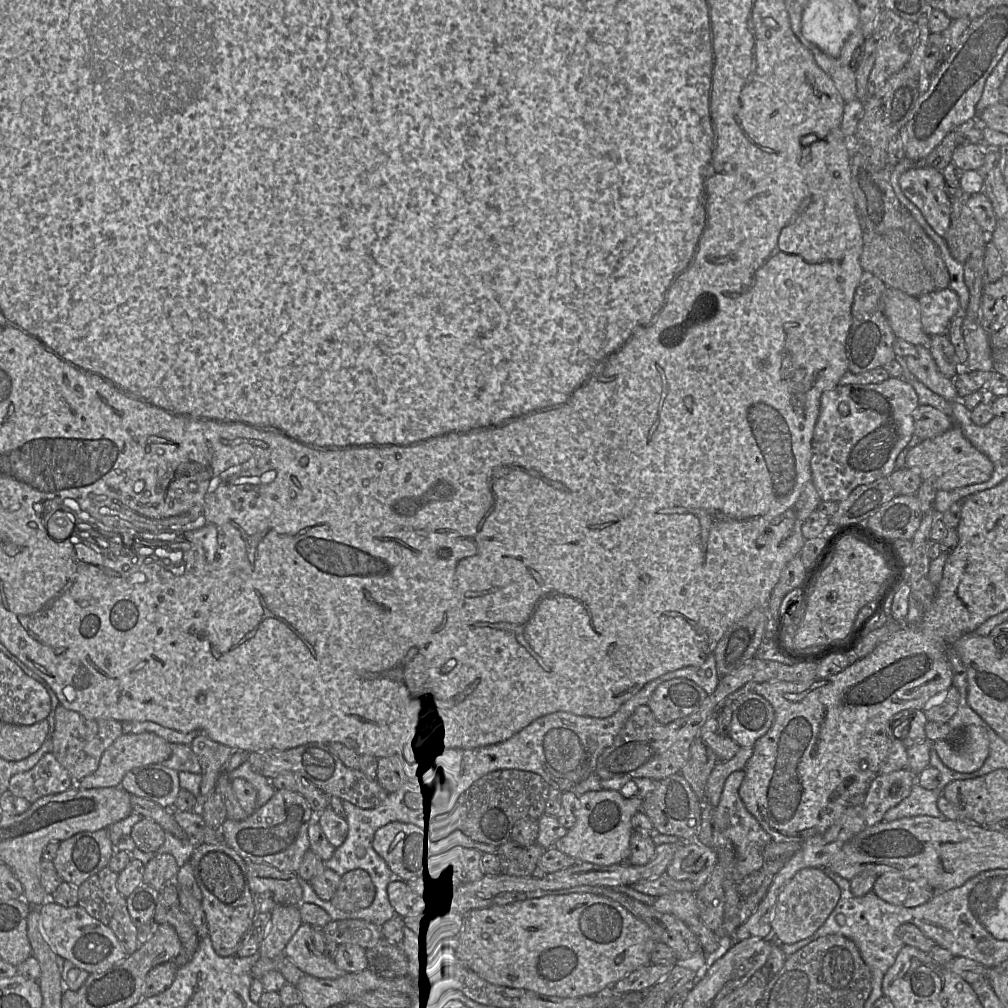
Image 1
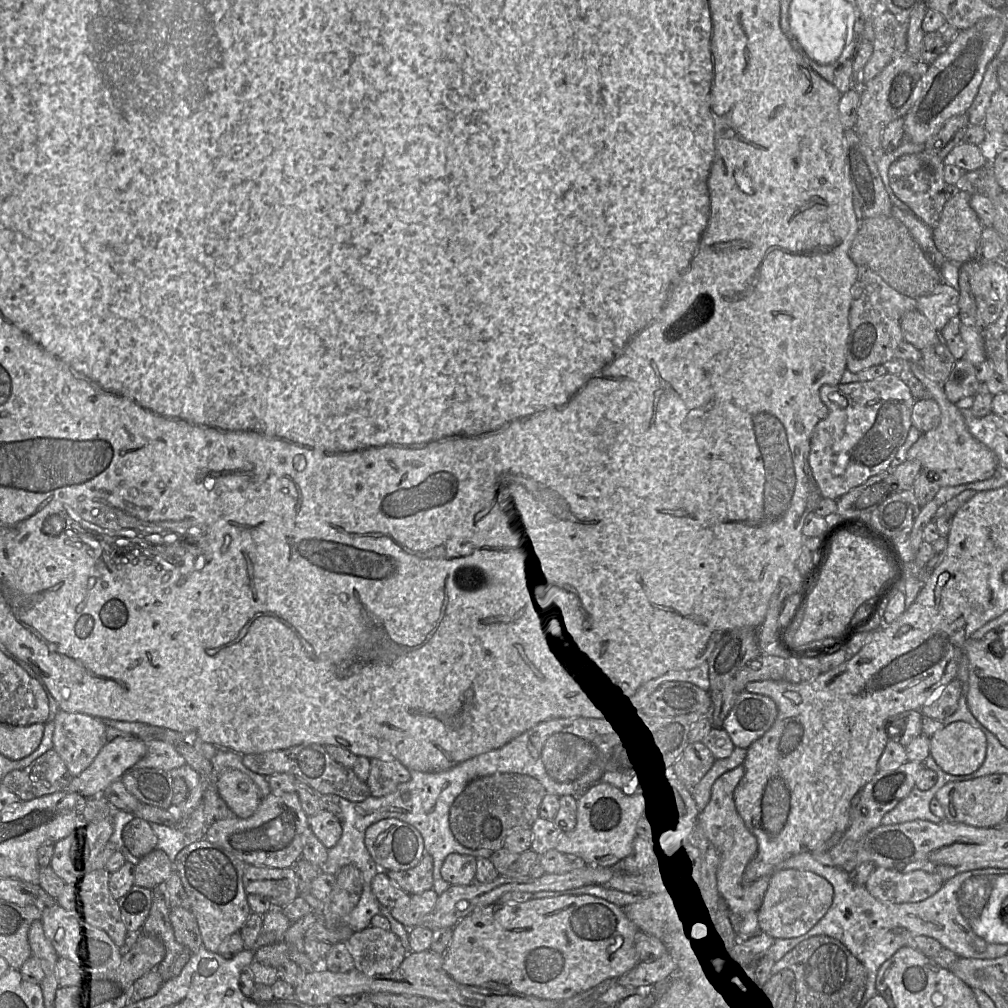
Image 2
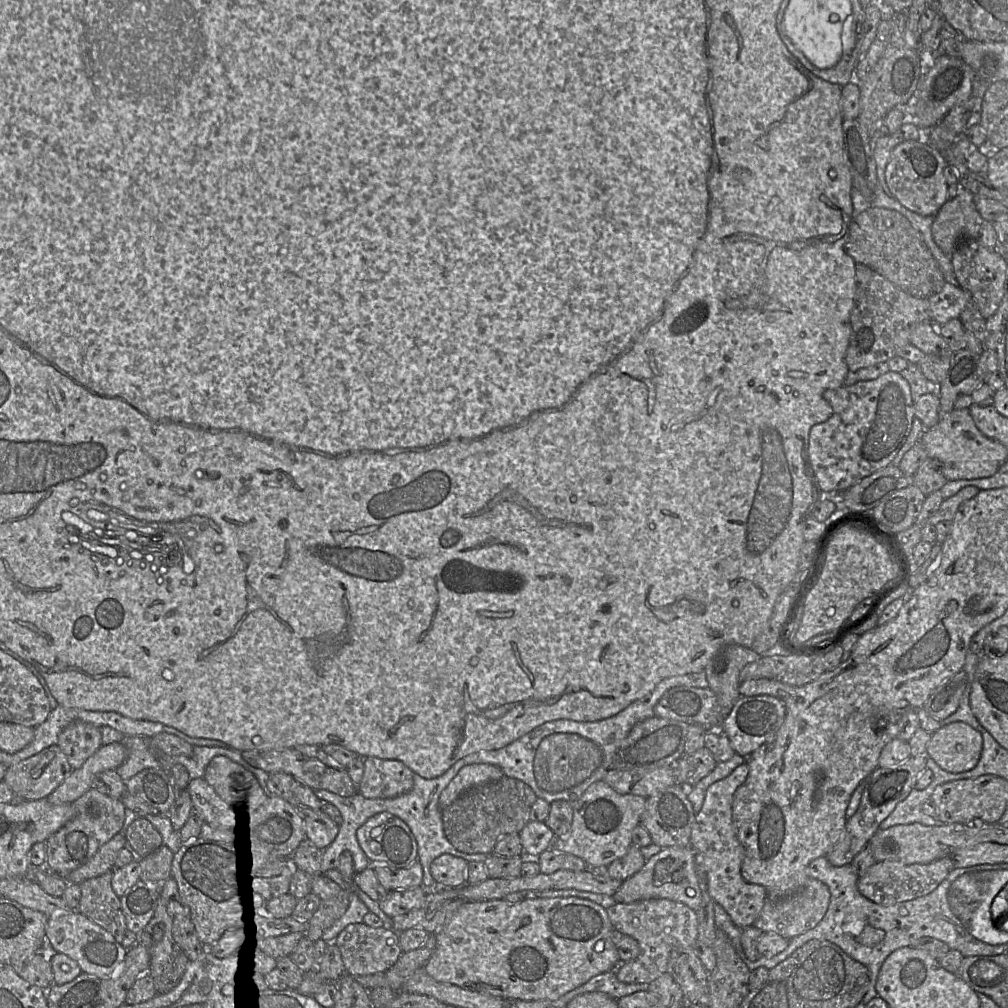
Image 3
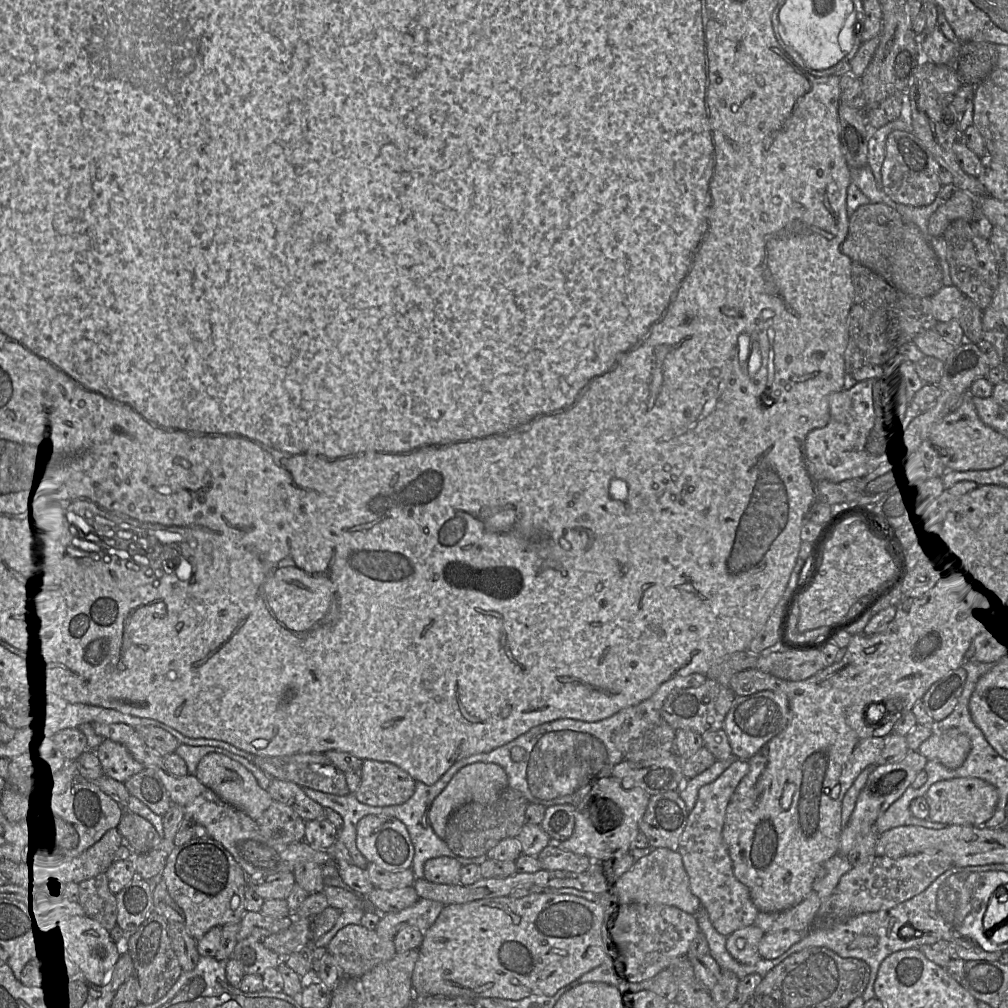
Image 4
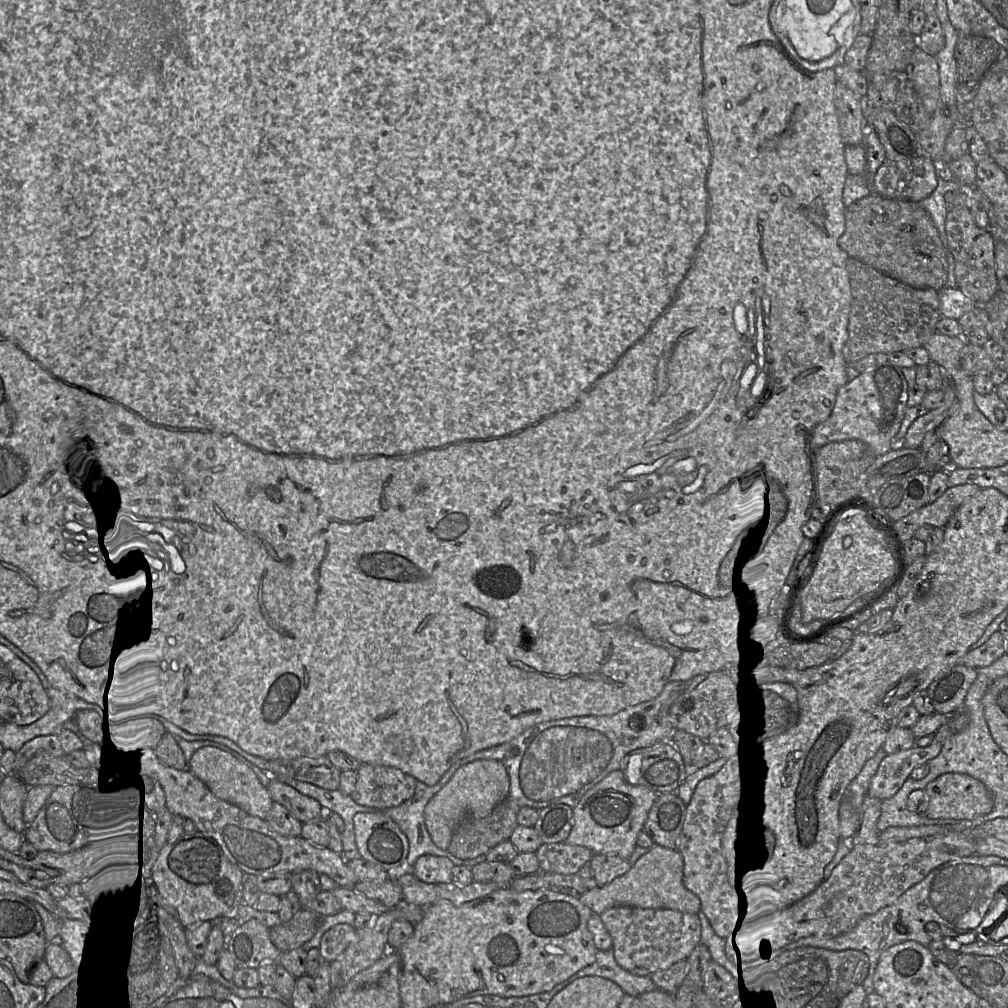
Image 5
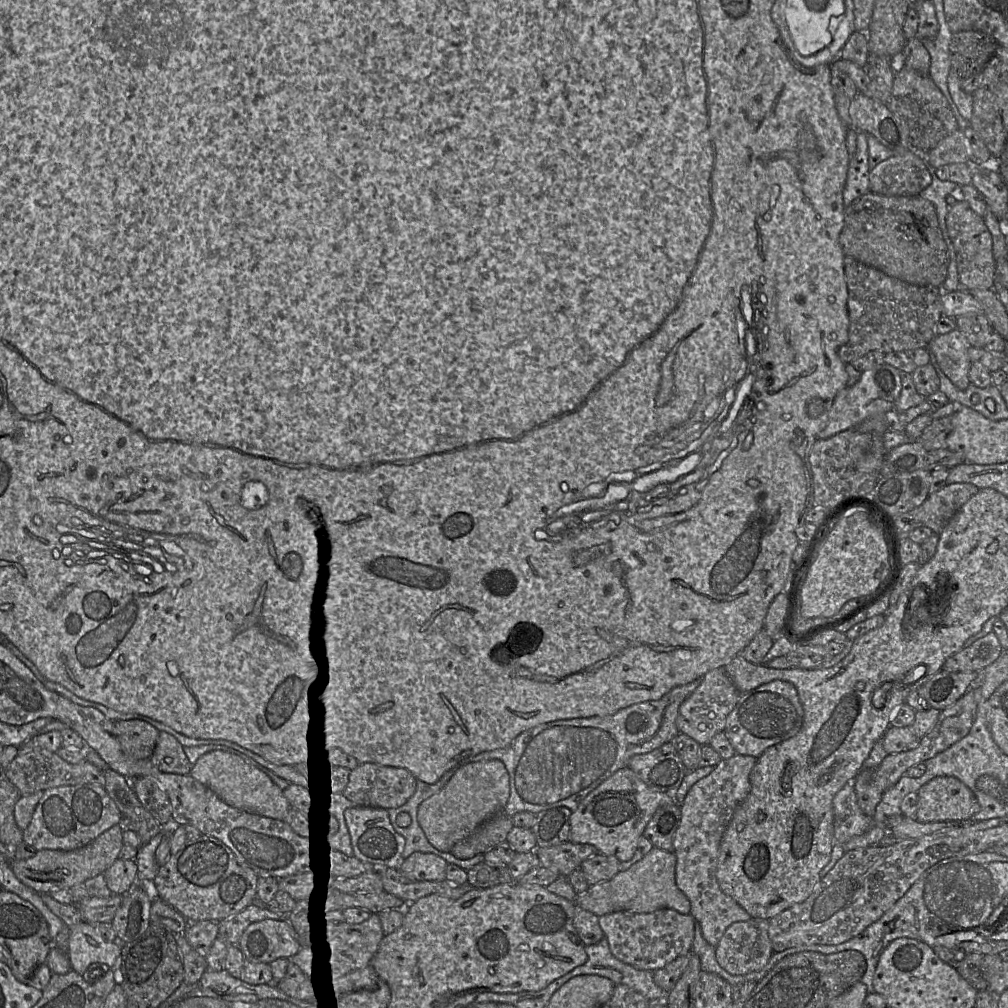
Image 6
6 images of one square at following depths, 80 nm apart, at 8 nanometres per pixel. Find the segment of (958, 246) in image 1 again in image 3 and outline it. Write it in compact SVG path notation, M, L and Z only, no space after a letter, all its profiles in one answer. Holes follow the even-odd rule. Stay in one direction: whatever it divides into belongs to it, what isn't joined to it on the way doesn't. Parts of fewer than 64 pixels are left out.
M965 189L947 200L935 215L932 237L936 245L951 256L961 241L978 240L983 219L974 203L974 195Z

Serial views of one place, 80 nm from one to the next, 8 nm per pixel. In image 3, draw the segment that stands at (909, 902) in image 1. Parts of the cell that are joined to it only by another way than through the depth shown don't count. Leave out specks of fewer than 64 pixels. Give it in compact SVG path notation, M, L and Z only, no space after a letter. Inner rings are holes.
M939 859L929 864L910 865L897 861L876 862L864 875L858 878L857 886L859 892L870 901L890 906L931 893L952 870L952 864L948 859Z

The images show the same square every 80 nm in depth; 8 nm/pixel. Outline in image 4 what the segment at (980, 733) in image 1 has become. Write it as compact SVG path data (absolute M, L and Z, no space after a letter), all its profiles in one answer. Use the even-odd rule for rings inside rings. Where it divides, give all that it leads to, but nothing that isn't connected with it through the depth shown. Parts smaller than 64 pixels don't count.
M956 728L934 731L918 751L928 761L938 761L947 768L956 769L966 761L971 751L971 740Z

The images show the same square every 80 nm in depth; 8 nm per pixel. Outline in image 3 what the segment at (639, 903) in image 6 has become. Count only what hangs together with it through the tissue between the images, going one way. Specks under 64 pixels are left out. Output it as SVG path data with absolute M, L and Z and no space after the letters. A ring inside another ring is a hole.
M667 847L646 860L644 866L633 876L622 881L613 895L617 903L632 903L646 899L669 899L687 905L697 911L702 893L696 874L694 851L690 847Z

